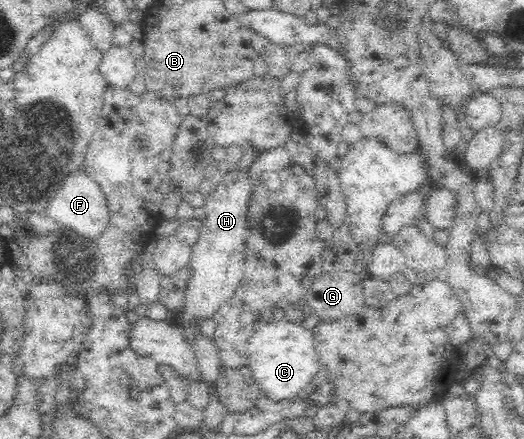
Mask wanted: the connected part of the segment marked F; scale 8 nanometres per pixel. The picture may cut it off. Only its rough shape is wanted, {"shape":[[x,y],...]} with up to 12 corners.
{"shape":[[84,169],[65,178],[47,215],[99,239],[110,213]]}

